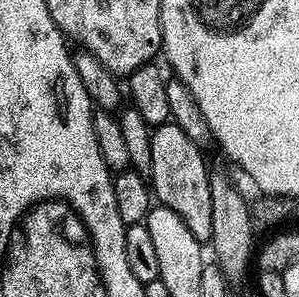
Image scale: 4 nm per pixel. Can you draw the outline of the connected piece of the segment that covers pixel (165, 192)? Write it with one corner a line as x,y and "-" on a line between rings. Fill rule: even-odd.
173,121
162,123
160,126
153,128
150,132
152,137
152,165
148,172
149,182
152,184
152,195
161,206
172,209
184,220
184,225
188,225
188,230
192,232
192,237
199,241
209,241
212,237
212,189
210,188
210,171
206,167
206,159
202,156
203,148
194,143
176,125

